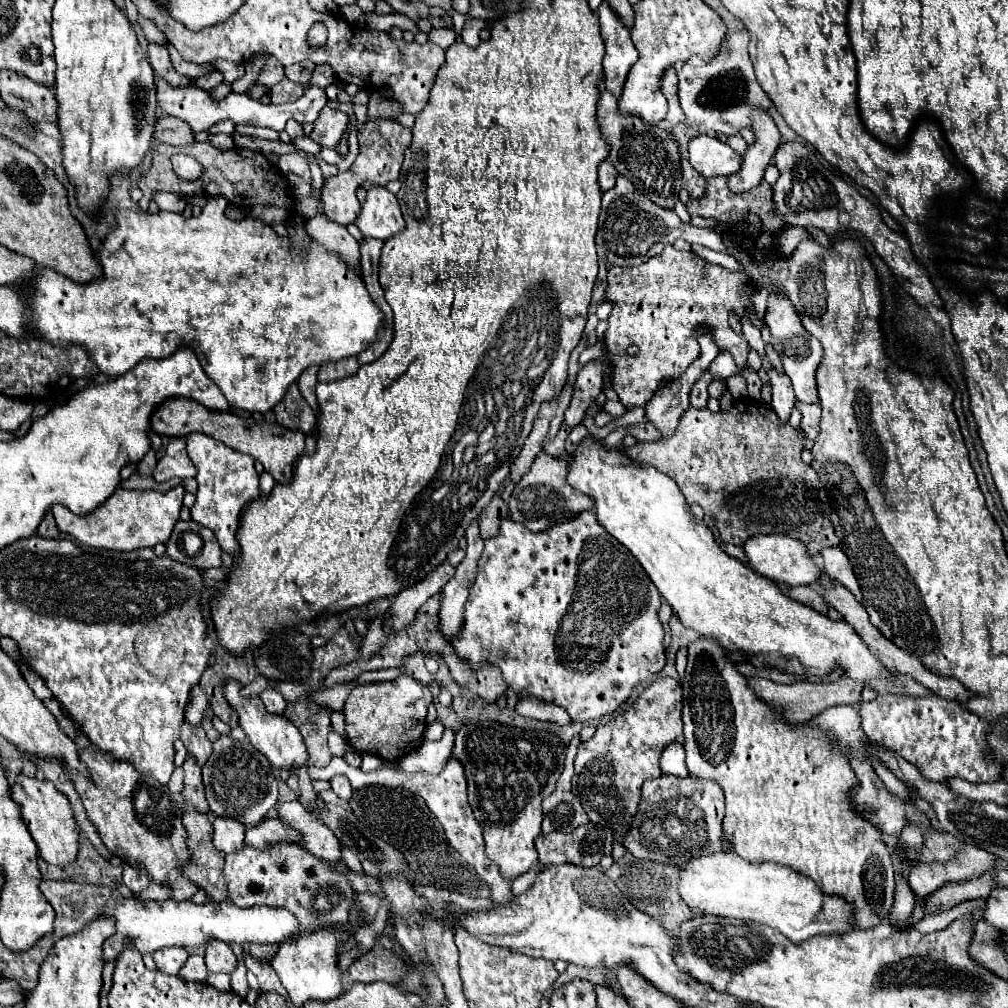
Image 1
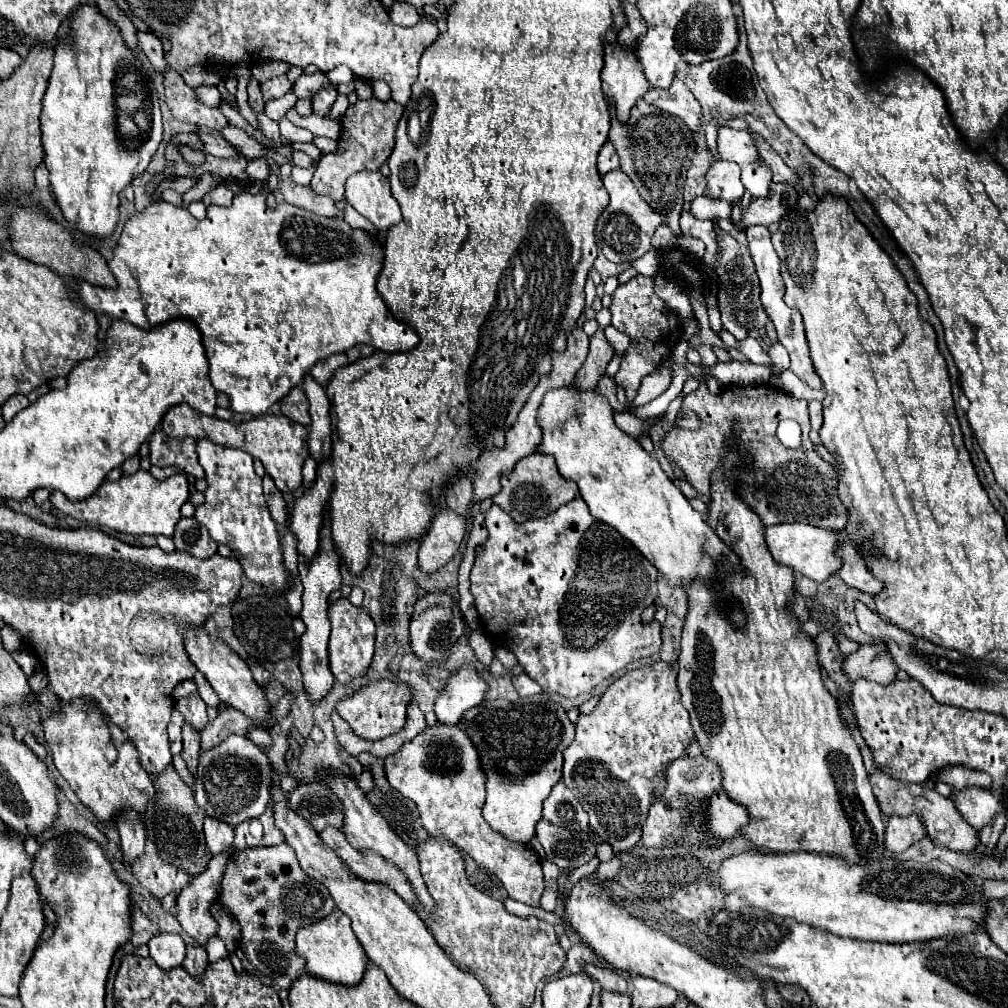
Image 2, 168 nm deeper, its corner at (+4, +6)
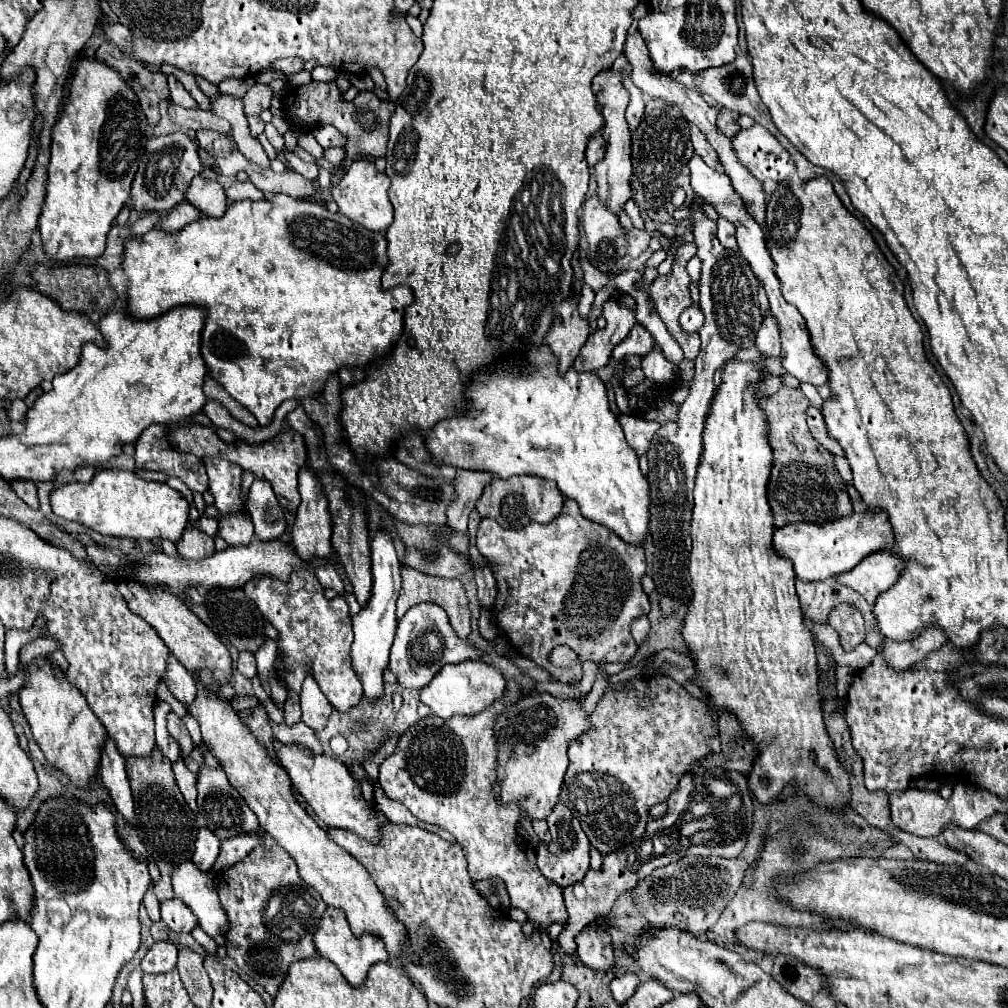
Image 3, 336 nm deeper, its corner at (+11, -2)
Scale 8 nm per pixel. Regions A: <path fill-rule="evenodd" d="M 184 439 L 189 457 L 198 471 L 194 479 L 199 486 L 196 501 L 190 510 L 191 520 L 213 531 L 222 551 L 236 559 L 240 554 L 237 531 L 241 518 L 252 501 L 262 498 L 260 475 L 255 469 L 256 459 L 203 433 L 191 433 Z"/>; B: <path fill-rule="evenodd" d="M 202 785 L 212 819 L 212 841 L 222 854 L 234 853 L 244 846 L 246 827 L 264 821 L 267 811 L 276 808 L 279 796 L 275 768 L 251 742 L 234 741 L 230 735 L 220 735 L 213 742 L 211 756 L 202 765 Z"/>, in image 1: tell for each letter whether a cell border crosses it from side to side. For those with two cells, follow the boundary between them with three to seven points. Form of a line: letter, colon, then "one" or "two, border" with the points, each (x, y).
A: one
B: two, border (212, 819), (214, 817), (234, 818), (245, 828)

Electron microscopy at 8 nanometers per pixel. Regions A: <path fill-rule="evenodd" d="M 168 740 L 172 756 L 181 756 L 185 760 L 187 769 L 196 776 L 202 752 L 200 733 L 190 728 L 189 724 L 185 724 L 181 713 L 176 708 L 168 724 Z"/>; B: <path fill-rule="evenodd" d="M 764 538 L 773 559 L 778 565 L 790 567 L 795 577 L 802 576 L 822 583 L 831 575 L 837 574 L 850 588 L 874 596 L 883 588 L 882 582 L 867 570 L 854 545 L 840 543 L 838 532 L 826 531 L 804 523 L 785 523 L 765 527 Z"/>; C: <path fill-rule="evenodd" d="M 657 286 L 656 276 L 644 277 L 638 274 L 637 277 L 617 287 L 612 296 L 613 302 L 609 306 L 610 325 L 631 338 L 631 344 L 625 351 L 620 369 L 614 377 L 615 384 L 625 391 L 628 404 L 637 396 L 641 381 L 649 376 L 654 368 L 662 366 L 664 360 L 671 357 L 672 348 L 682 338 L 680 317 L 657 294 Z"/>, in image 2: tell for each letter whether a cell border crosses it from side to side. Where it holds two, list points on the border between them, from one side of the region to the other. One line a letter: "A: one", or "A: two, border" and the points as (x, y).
A: two, border (184, 723), (181, 728), (180, 755)
B: two, border (840, 543), (834, 550), (834, 554), (841, 562), (835, 571), (836, 573)
C: one

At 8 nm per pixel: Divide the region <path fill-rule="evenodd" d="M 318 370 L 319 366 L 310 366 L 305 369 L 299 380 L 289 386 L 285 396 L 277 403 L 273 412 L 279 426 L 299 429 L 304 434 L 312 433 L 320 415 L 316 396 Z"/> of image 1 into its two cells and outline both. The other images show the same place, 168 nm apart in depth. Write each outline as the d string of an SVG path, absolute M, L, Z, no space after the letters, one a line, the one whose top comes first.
M310 366L308 369L303 371L302 375L299 377L299 380L296 382L301 395L305 398L305 401L307 401L317 416L320 415L319 402L316 396L318 370L319 366Z
M296 383L289 386L273 412L279 426L299 429L304 434L312 433L314 426L318 424L318 416L301 395Z

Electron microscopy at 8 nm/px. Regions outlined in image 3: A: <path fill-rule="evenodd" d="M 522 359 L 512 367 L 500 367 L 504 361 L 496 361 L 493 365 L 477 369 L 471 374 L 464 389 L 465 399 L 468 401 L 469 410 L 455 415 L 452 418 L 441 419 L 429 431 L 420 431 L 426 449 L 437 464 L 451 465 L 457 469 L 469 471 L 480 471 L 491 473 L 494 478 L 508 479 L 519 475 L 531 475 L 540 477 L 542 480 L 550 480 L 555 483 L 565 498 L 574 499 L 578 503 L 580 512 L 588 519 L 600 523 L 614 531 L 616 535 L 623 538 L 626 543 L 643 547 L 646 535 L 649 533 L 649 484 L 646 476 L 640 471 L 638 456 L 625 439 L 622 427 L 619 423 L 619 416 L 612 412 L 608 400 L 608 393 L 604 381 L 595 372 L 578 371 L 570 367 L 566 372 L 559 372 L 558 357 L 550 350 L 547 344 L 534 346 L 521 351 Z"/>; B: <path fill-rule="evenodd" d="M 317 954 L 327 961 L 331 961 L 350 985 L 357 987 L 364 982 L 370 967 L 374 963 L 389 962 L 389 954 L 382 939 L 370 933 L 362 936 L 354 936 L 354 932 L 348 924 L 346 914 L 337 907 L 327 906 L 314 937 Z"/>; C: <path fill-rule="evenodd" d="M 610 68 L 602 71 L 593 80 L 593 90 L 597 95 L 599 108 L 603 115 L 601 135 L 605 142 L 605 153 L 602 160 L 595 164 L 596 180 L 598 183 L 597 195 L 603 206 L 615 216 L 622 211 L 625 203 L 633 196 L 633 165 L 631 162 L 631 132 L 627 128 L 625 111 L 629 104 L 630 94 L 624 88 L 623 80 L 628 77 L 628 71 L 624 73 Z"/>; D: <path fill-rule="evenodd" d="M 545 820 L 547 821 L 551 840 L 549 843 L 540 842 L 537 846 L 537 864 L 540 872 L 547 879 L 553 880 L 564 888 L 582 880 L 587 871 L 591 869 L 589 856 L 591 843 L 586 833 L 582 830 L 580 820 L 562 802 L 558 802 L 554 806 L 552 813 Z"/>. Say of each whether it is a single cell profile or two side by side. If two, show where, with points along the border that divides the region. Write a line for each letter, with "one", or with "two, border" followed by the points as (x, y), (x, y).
A: one
B: one
C: one
D: one

